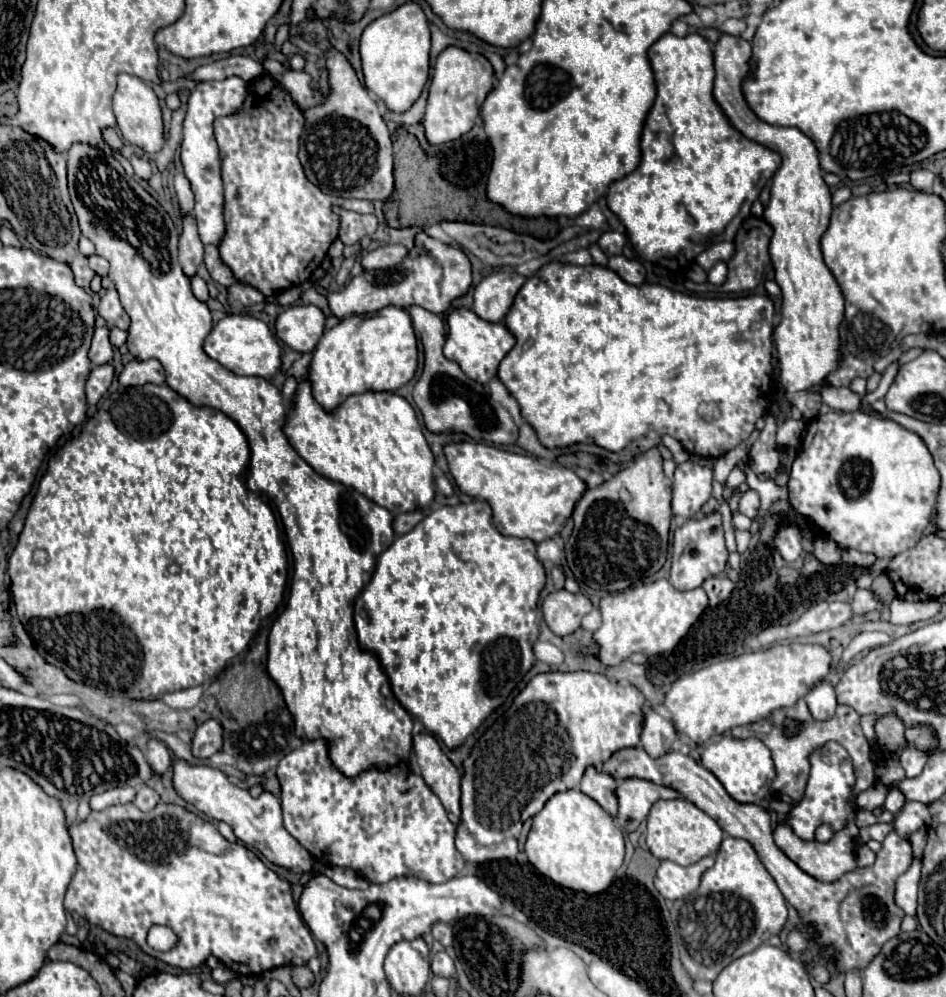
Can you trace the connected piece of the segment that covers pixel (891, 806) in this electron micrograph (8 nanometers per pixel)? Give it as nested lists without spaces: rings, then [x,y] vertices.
[[[891,788],[891,790],[889,790],[889,796],[887,796],[885,804],[883,804],[883,808],[885,808],[885,810],[889,810],[891,814],[897,814],[897,812],[903,808],[903,804],[905,804],[905,800],[903,800],[903,794],[901,794],[899,790]]]

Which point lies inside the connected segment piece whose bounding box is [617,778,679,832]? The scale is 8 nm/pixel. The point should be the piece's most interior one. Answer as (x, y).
(636, 797)

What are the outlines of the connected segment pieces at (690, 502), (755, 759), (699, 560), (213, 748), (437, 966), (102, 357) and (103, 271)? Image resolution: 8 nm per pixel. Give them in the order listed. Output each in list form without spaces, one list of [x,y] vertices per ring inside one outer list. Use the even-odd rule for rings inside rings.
[[[693,460],[677,466],[672,480],[672,512],[681,518],[693,518],[711,498],[713,472]]]
[[[725,734],[709,742],[701,752],[701,764],[711,770],[723,788],[729,792],[731,798],[739,800],[741,804],[759,804],[767,794],[769,786],[775,778],[775,768],[771,764],[771,752],[761,740],[735,740],[733,736]]]
[[[711,514],[701,520],[693,518],[687,520],[681,528],[675,530],[673,536],[673,566],[671,566],[671,578],[669,582],[677,590],[693,590],[703,584],[703,580],[719,574],[725,570],[727,564],[727,548],[725,548],[725,538],[723,538],[723,526],[721,526],[721,516]]]
[[[207,720],[203,722],[193,736],[191,742],[191,752],[195,758],[205,760],[211,754],[219,752],[221,748],[221,732],[219,732],[219,724],[215,724],[215,720]]]
[[[437,952],[431,960],[431,972],[435,976],[443,976],[443,978],[453,978],[455,976],[455,964],[451,960],[451,956],[447,952]]]
[[[95,328],[93,344],[89,348],[89,360],[95,366],[107,364],[113,358],[113,346],[109,342],[109,328]]]
[[[97,254],[89,256],[89,266],[91,266],[99,276],[107,276],[107,272],[109,272],[109,264],[107,264],[107,260],[103,260],[103,258],[97,256]]]

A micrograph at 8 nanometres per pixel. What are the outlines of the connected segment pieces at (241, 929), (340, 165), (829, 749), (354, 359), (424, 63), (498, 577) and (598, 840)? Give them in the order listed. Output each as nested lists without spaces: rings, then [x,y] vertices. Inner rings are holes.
[[[131,802],[111,806],[103,812],[91,812],[83,822],[71,824],[69,834],[79,868],[65,894],[65,908],[79,912],[79,916],[115,936],[133,940],[153,958],[187,970],[215,956],[241,976],[259,976],[271,968],[307,964],[309,958],[317,956],[313,936],[293,902],[291,886],[241,842],[227,842],[215,824],[183,806],[159,802],[151,812],[141,812]],[[155,924],[167,924],[179,936],[173,952],[157,952],[147,946],[147,930]]]
[[[335,48],[327,56],[329,94],[321,104],[307,108],[305,126],[299,138],[299,160],[305,176],[321,192],[339,198],[387,200],[393,192],[393,150],[391,136],[377,104],[357,80],[349,60]],[[369,134],[377,144],[369,144]]]
[[[827,742],[825,746],[817,748],[817,754],[811,754],[809,764],[811,770],[805,786],[805,796],[793,806],[789,814],[779,818],[779,824],[787,824],[795,832],[795,836],[807,842],[815,840],[815,830],[821,824],[829,824],[833,832],[839,832],[857,818],[857,806],[853,800],[855,772],[853,772],[853,762],[849,752],[837,742]]]
[[[387,306],[371,316],[349,316],[337,326],[327,330],[313,350],[313,360],[309,364],[307,380],[311,382],[313,398],[323,406],[325,412],[333,412],[351,394],[363,392],[395,392],[399,386],[407,384],[417,370],[417,338],[413,332],[411,316],[403,308]]]
[[[405,2],[397,10],[371,22],[361,36],[359,50],[367,90],[381,98],[391,112],[407,112],[429,80],[429,48],[429,24],[421,6],[415,2]]]
[[[473,500],[469,504],[457,504],[457,506],[439,506],[437,510],[431,510],[409,534],[397,536],[393,540],[393,544],[379,556],[371,582],[363,588],[363,592],[355,600],[353,620],[355,620],[359,646],[363,650],[373,652],[379,658],[379,664],[389,678],[391,690],[395,698],[403,704],[403,708],[407,708],[407,712],[413,718],[423,722],[427,732],[441,738],[441,742],[449,750],[463,746],[465,738],[473,734],[483,724],[483,720],[507,700],[507,696],[517,688],[517,684],[535,664],[533,644],[537,642],[537,636],[539,636],[537,604],[539,604],[539,592],[545,586],[545,570],[535,556],[535,548],[537,546],[531,540],[503,536],[495,526],[491,526],[491,508],[483,500]]]
[[[581,790],[553,794],[543,810],[533,816],[533,826],[525,842],[528,862],[555,884],[595,894],[603,892],[623,864],[625,838],[615,820]]]

